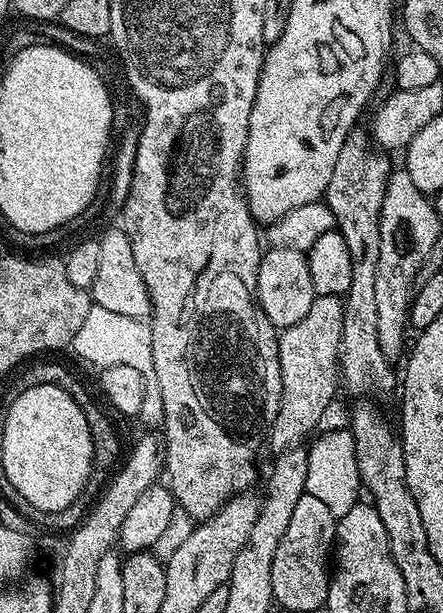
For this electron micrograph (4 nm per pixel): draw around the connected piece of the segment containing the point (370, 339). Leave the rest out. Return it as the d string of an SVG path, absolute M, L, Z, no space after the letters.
M353 130L345 138L345 146L341 146L341 154L337 154L337 166L333 166L333 178L329 178L329 186L325 193L325 203L333 210L335 227L345 238L345 246L349 246L349 258L353 262L353 279L349 282L349 290L343 303L342 342L340 344L340 375L344 389L355 394L357 398L375 398L383 396L397 386L397 376L390 368L391 362L381 352L377 339L377 258L381 258L381 202L385 202L385 186L393 171L393 163L386 151L380 150L373 143L366 131Z

